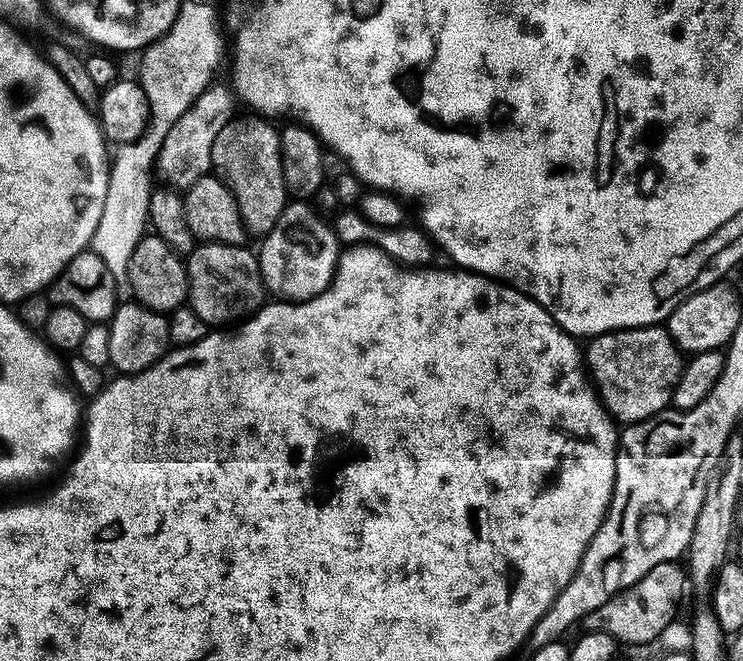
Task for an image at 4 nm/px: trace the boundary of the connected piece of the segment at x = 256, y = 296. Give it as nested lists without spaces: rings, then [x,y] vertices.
[[[200,242],[187,253],[186,263],[190,269],[190,283],[188,286],[187,307],[202,318],[210,326],[228,326],[233,322],[243,321],[257,313],[266,303],[266,287],[263,272],[260,269],[260,257],[244,244],[218,244],[215,242]]]

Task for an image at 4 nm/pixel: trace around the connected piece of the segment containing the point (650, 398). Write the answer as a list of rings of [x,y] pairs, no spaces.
[[[647,324],[645,328],[621,328],[618,332],[603,332],[600,336],[593,336],[587,344],[582,352],[587,375],[598,393],[601,404],[613,421],[624,426],[637,424],[639,420],[665,411],[671,405],[672,391],[675,390],[680,377],[682,352],[676,347],[667,327]]]

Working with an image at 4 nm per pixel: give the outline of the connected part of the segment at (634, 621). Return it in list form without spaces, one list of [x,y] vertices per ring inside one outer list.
[[[662,562],[654,566],[645,576],[637,576],[633,584],[627,585],[614,598],[602,602],[598,610],[586,614],[583,631],[610,634],[621,645],[654,643],[667,630],[676,612],[676,603],[684,592],[684,576],[686,580],[685,569],[679,563]]]

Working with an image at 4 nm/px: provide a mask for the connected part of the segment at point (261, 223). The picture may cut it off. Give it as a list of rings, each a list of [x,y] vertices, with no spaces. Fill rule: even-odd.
[[[259,114],[240,115],[233,115],[218,133],[212,151],[212,166],[215,175],[234,194],[249,233],[263,234],[273,228],[282,210],[290,203],[284,177],[284,153],[277,125],[272,125],[275,123],[271,119]]]

